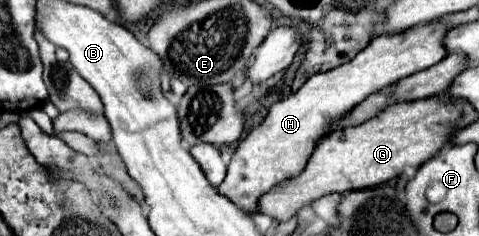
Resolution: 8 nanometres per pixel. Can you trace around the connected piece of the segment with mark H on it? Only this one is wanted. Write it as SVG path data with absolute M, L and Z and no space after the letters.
M432 21L396 35L378 37L366 49L362 49L362 53L358 53L350 63L344 63L326 73L312 75L288 99L274 103L266 119L258 127L254 127L244 141L240 141L236 155L228 165L226 179L222 181L218 191L226 195L232 203L236 203L240 209L248 211L248 215L254 215L260 195L264 195L280 181L298 175L304 169L310 153L314 151L316 141L326 135L330 121L348 113L374 91L386 89L396 81L442 61L448 55L444 47L446 33L446 23Z

